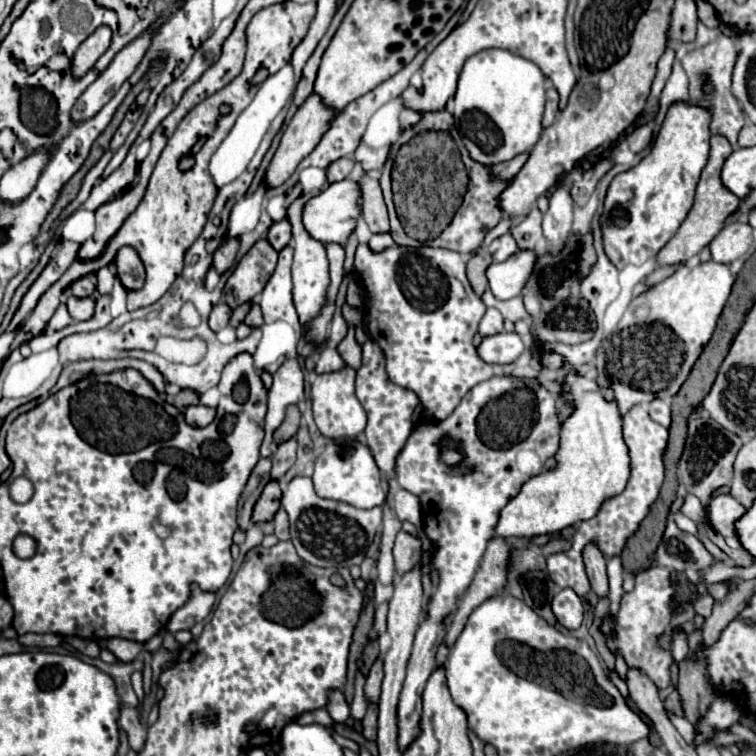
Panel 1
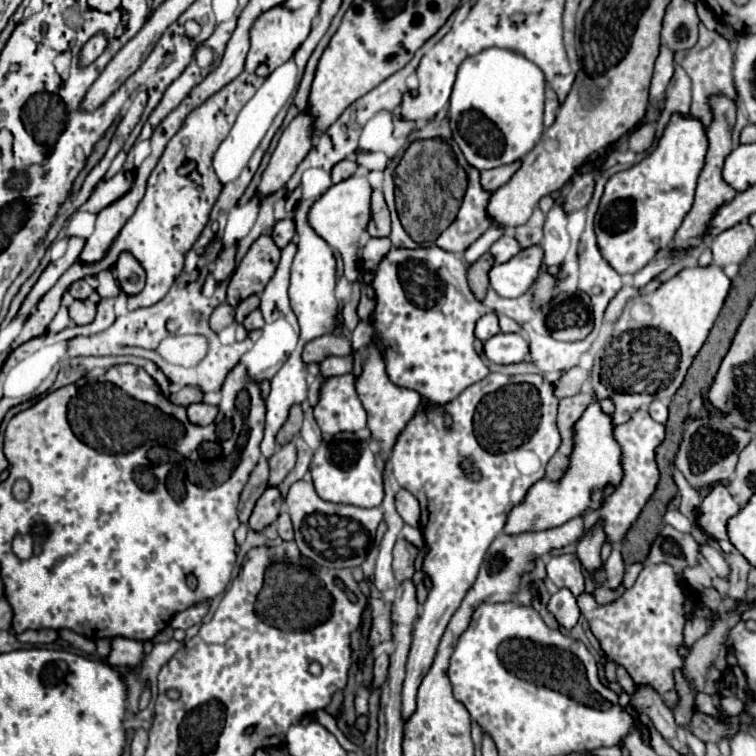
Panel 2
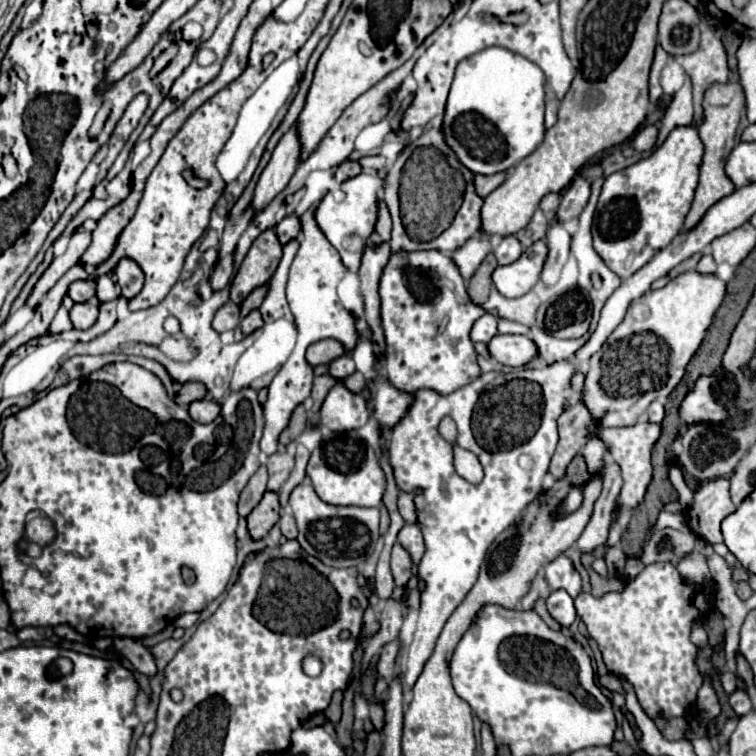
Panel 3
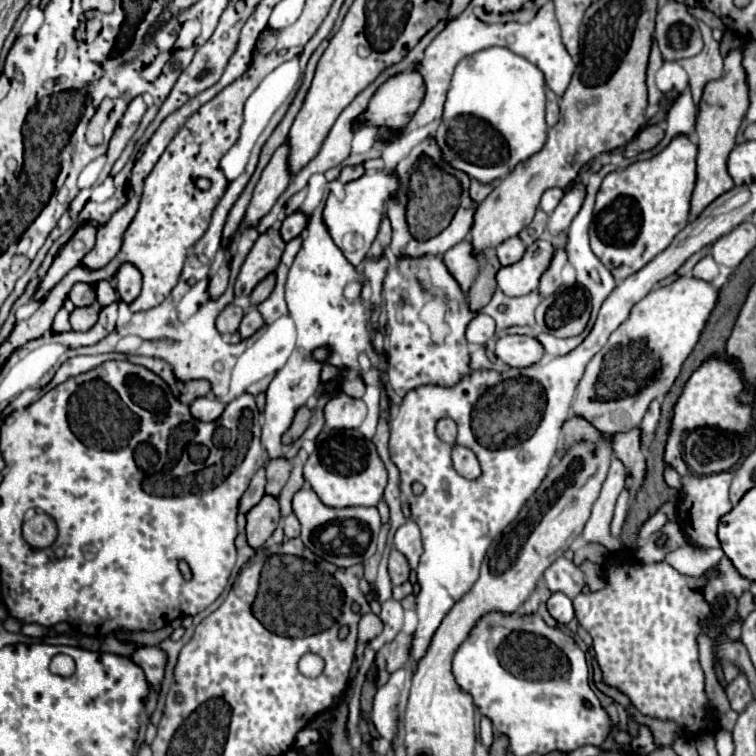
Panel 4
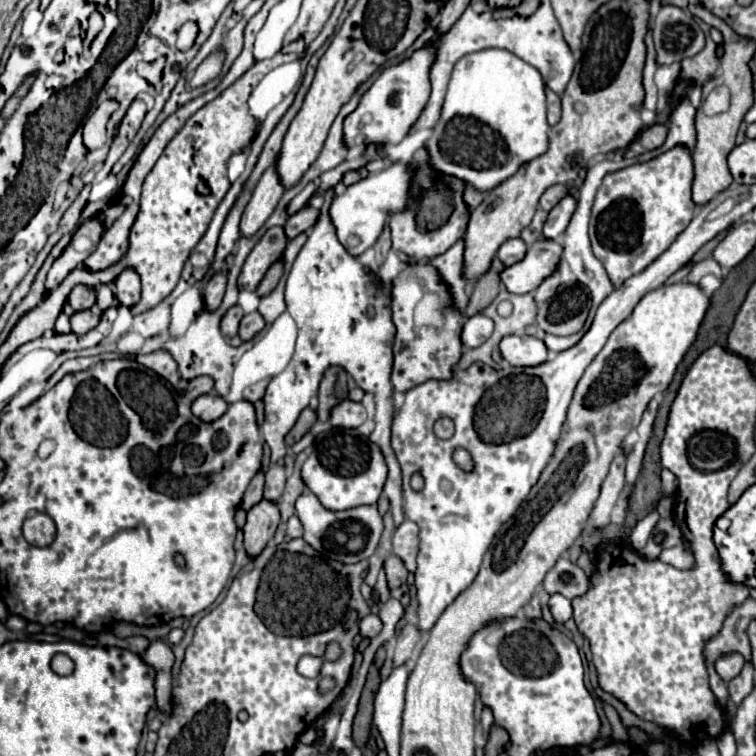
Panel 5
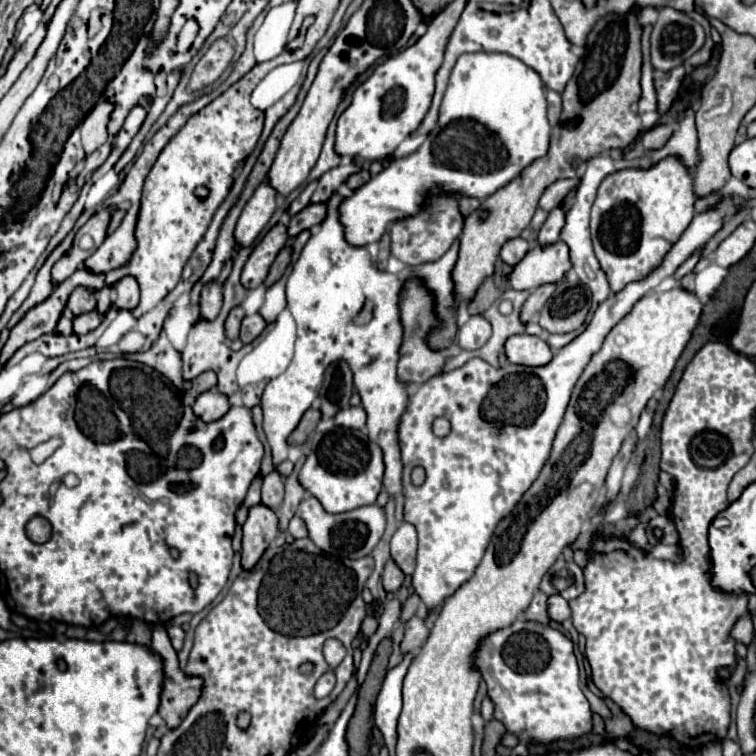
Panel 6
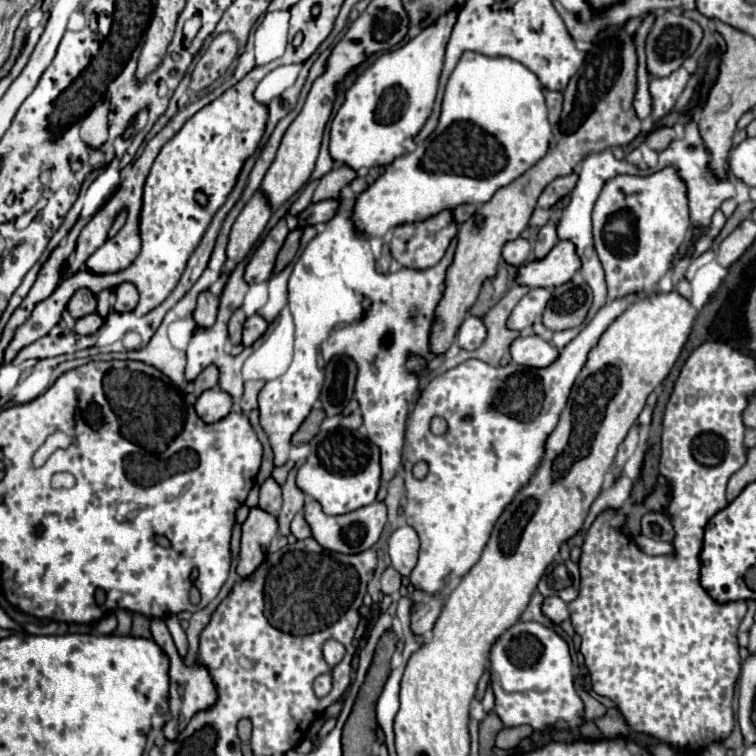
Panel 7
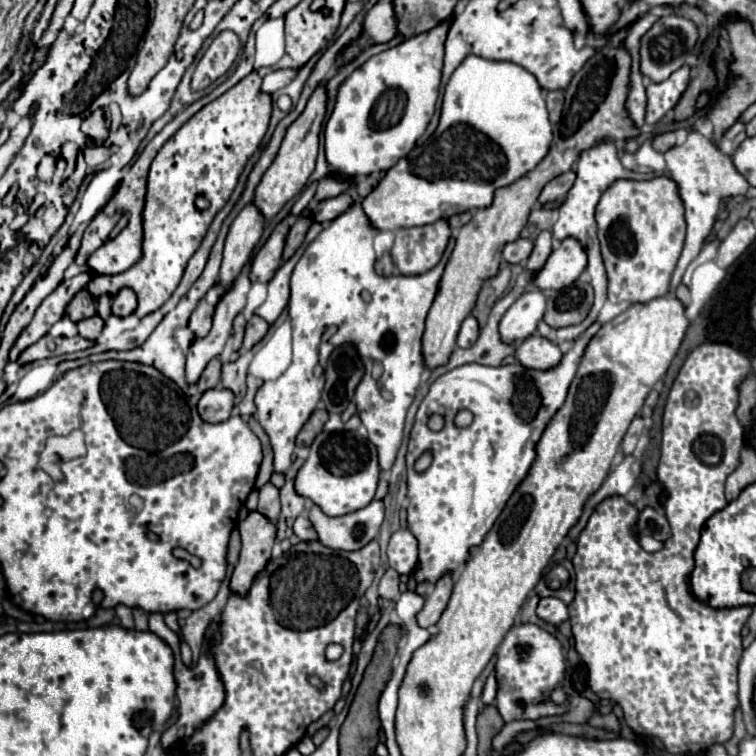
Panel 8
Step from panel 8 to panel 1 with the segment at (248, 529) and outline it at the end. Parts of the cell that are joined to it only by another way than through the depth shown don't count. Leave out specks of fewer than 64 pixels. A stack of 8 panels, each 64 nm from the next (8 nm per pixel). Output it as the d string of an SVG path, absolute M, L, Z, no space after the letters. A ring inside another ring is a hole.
M274 480L268 482L262 496L258 498L258 502L254 506L252 520L254 522L270 522L280 508L280 496L282 496L282 492L280 492L278 482L274 482Z

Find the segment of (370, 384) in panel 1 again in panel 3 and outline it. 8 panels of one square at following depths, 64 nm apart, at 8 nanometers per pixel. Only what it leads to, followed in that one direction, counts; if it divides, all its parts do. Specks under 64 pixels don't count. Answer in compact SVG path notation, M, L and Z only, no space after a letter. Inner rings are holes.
M378 376L372 384L376 386L378 392L374 398L368 400L368 408L372 408L374 418L378 420L382 432L388 434L394 428L396 420L400 420L400 416L404 416L404 412L408 410L408 404L412 404L412 394L396 390L382 376Z

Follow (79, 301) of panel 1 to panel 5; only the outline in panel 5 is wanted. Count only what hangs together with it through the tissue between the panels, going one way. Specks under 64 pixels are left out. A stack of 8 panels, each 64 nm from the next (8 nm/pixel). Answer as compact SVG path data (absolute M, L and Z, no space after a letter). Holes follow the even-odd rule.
M92 306L92 308L84 310L84 312L76 312L76 314L70 318L70 322L72 322L72 332L74 332L74 334L86 334L88 330L92 330L92 328L98 326L100 316L102 316L102 312L100 312L98 306Z

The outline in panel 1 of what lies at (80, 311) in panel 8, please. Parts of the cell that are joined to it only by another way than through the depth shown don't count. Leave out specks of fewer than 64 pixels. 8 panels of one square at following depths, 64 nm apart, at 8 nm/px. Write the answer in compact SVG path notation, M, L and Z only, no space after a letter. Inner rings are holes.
M84 276L84 278L76 280L76 282L70 286L70 290L72 290L74 296L78 296L78 298L86 298L86 296L92 296L92 294L94 294L96 286L94 286L94 280L92 280L90 276Z

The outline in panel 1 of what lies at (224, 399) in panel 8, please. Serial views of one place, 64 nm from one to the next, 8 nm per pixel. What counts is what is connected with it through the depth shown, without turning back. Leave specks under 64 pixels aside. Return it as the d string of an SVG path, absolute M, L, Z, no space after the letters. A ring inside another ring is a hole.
M198 404L198 406L188 406L184 410L184 414L186 414L186 422L190 426L208 426L216 416L216 408L208 408L208 406Z

